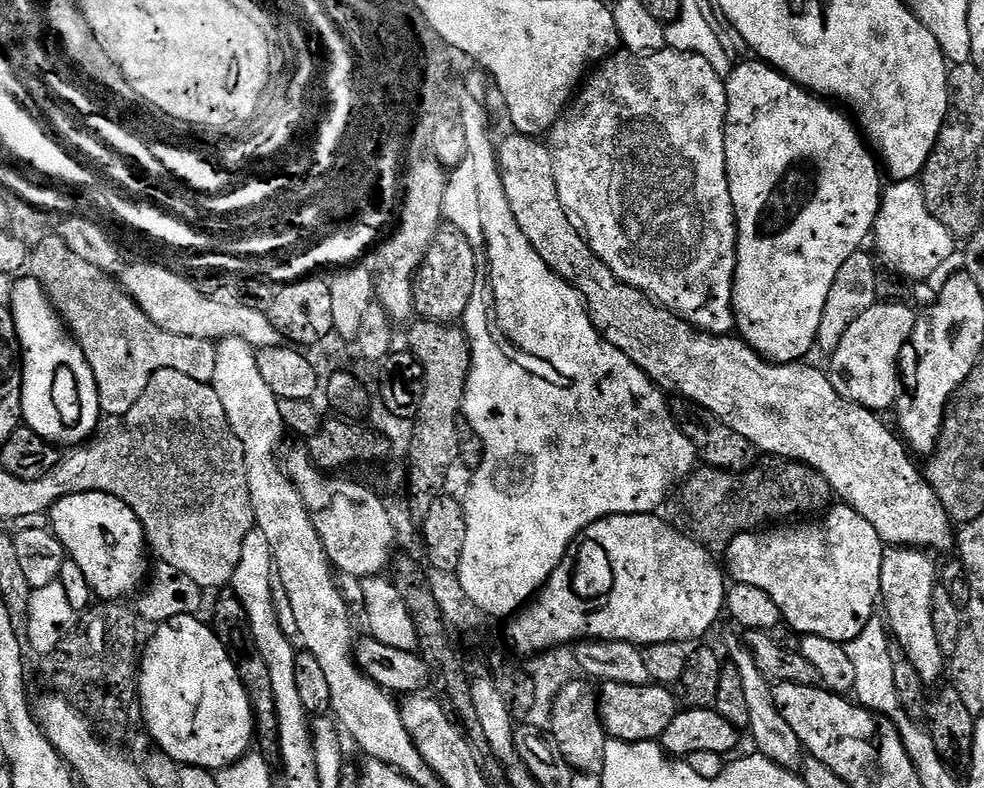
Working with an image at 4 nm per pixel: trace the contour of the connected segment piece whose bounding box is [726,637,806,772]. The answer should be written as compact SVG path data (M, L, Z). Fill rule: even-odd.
M730 638L726 642L729 661L735 666L741 675L742 690L745 691L746 708L750 713L748 723L748 734L757 748L757 753L766 758L770 758L780 767L788 771L799 771L803 767L806 753L801 746L801 740L794 730L786 723L786 718L782 717L773 698L773 685L765 678L765 675L755 665L753 655L750 654L743 641L739 638Z

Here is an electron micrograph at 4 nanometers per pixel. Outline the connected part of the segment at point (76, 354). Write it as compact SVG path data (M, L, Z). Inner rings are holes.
M31 274L21 275L16 280L10 307L24 358L23 423L33 428L44 440L51 440L57 446L79 446L85 443L102 423L98 386L94 370L90 370L90 362L86 362L86 354L82 354L82 350L72 338L72 333L56 312L56 307L49 302L44 287Z

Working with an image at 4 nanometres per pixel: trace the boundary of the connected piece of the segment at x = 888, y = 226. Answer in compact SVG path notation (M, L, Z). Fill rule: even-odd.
M919 179L897 180L889 185L889 188L887 185L883 189L880 197L880 213L876 216L874 229L874 241L876 240L876 248L881 256L879 259L884 259L898 275L905 276L908 280L927 281L928 276L934 274L934 270L938 270L942 262L946 262L946 258L957 255L957 237L952 236L950 230L946 230L946 226L942 226L942 222L934 218L934 214L930 214L930 206L926 206L924 197L924 186Z

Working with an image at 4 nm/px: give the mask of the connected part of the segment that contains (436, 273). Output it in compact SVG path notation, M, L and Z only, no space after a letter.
M451 226L441 227L440 232L434 238L426 258L420 263L420 270L416 274L414 286L414 312L421 320L433 320L443 324L456 324L463 321L464 311L474 294L476 285L476 251L470 246L470 238Z

